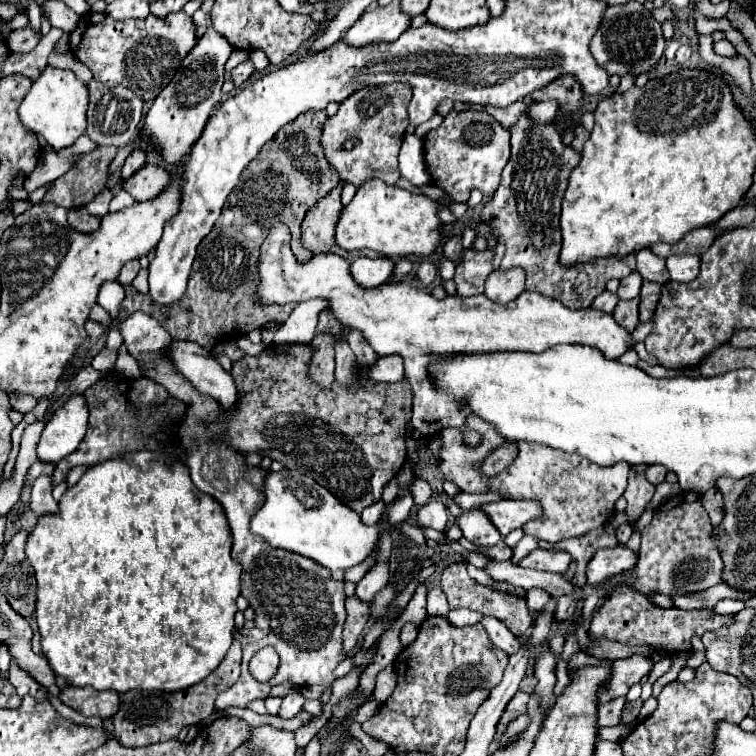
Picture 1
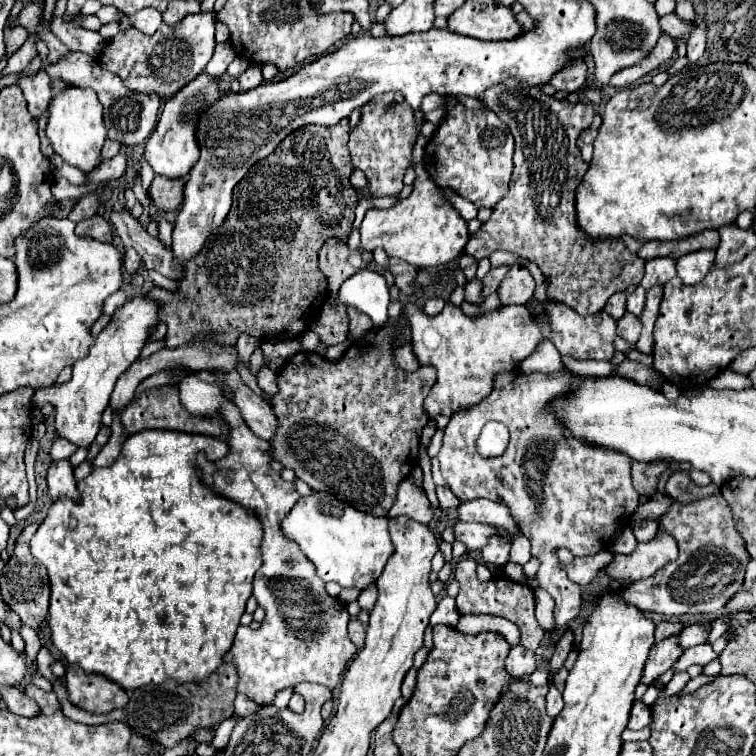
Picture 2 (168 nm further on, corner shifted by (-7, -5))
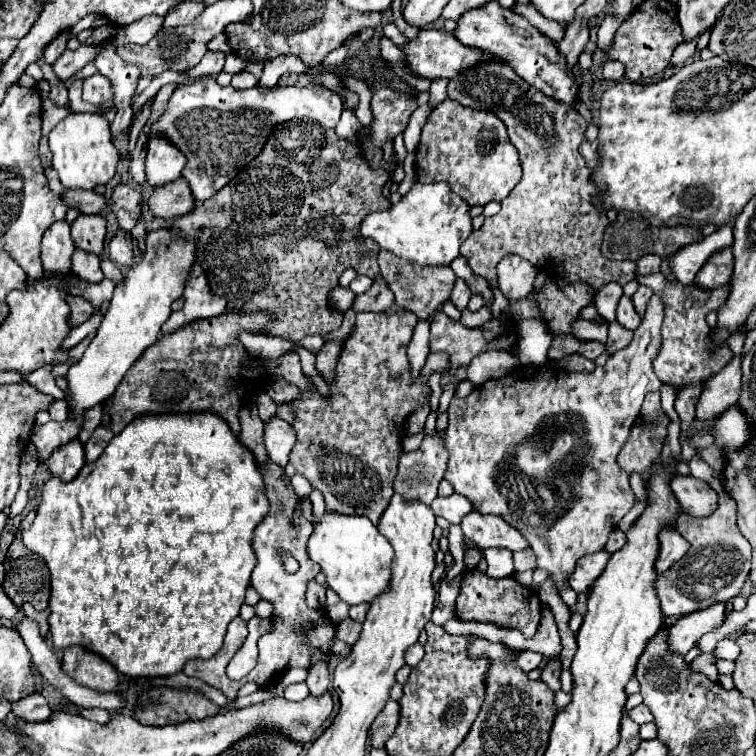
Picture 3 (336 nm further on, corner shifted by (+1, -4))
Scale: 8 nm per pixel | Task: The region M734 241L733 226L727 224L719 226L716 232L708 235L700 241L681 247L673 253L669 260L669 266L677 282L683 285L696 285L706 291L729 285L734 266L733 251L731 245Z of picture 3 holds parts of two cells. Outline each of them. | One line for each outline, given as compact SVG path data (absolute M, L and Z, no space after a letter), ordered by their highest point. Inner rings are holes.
M727 224L719 226L716 232L708 235L708 238L681 247L669 260L669 266L677 282L692 285L698 271L707 263L710 256L721 249L731 248L733 241L733 226Z
M731 248L721 249L711 255L707 263L698 271L693 284L706 291L729 285L734 266Z

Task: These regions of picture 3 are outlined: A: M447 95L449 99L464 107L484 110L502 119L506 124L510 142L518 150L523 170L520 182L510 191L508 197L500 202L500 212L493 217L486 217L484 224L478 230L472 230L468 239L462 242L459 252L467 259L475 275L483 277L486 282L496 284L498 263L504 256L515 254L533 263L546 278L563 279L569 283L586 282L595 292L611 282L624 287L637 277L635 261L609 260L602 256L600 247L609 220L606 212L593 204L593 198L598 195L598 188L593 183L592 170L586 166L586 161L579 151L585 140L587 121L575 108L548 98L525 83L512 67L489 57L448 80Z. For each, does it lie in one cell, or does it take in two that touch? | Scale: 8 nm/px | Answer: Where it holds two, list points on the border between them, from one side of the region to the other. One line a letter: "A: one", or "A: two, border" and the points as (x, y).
A: one

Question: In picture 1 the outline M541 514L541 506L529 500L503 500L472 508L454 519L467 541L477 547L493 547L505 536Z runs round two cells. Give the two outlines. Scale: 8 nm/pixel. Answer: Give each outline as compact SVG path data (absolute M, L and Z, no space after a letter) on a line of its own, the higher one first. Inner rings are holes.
M503 500L479 507L499 531L502 538L541 514L541 506L529 500Z
M472 508L454 519L467 541L477 547L493 547L502 539L489 517L478 508Z

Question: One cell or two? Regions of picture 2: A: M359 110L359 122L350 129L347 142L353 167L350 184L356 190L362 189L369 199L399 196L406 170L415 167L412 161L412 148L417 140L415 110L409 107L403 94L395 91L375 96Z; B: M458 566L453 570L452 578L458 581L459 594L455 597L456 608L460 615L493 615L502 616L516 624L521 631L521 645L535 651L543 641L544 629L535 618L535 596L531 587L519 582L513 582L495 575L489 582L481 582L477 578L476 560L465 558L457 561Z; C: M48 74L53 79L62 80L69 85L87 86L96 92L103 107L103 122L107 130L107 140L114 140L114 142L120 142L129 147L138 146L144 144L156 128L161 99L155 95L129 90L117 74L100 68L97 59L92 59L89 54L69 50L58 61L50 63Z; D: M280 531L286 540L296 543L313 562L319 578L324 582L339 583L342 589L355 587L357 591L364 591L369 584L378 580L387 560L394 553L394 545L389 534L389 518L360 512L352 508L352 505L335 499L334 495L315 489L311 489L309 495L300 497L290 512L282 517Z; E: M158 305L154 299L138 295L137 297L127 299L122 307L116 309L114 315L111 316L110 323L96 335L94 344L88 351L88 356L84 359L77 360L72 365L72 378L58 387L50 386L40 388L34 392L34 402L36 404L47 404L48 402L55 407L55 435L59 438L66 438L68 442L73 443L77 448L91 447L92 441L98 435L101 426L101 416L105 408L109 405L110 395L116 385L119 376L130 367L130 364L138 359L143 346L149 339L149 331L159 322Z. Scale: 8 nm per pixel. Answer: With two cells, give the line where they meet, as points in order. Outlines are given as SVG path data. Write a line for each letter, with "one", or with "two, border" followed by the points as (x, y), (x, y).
A: two, border (353, 169), (355, 167), (358, 168), (364, 174), (367, 181), (367, 189), (373, 197)
B: one
C: one
D: one
E: one

